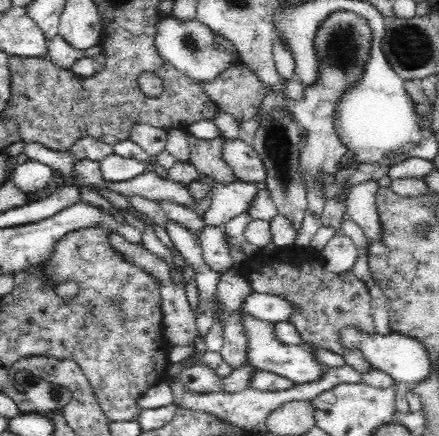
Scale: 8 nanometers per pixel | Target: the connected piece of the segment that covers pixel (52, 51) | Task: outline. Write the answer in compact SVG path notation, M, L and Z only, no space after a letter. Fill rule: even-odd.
M55 35L52 39L47 40L47 55L46 57L52 60L56 67L59 67L63 72L70 72L70 69L76 61L84 57L93 57L100 54L102 51L100 43L89 47L88 49L76 49L60 35Z

